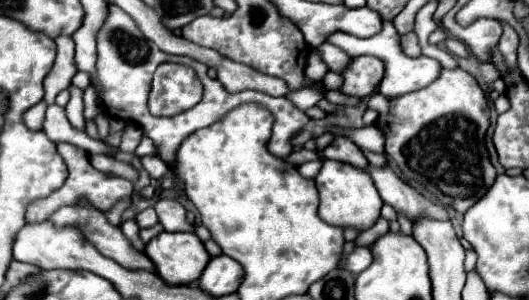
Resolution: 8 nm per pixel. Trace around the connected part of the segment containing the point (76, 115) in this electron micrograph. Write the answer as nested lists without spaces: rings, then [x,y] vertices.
[[[69,86],[71,92],[71,100],[65,106],[65,110],[69,112],[69,122],[77,128],[77,130],[85,130],[85,118],[83,118],[83,90],[77,90],[77,86]]]

